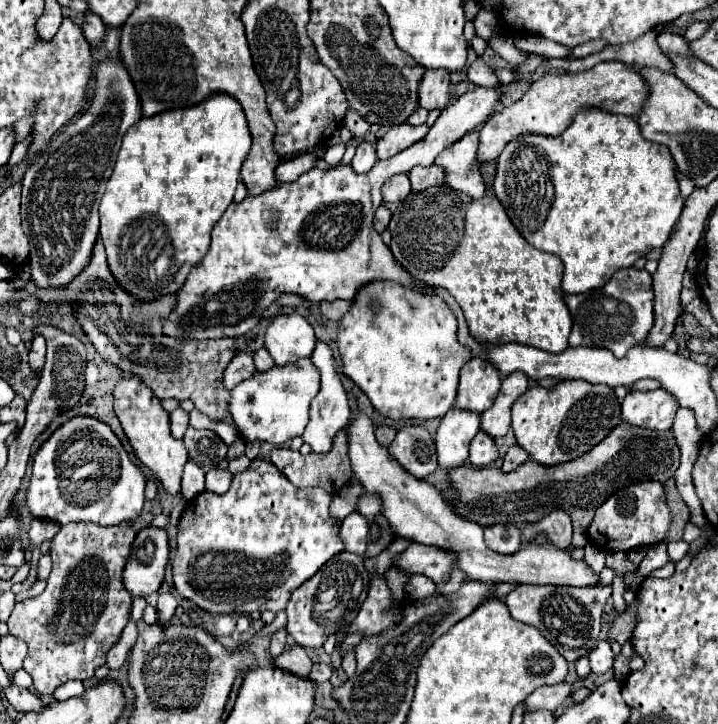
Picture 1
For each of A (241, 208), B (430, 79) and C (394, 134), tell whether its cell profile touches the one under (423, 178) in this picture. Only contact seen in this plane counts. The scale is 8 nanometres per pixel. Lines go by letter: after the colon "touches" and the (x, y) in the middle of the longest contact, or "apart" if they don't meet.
A: touches (419, 165)
B: apart
C: apart

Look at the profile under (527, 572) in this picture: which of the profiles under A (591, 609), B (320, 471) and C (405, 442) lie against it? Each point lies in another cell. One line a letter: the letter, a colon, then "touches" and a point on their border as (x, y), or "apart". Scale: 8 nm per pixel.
A: touches (559, 585)
B: touches (348, 454)
C: touches (402, 466)

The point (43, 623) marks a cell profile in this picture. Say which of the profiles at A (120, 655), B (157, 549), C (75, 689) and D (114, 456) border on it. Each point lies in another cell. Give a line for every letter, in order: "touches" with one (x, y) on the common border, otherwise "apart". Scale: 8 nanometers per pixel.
A: touches (110, 649)
B: touches (124, 567)
C: touches (68, 681)
D: touches (95, 523)

